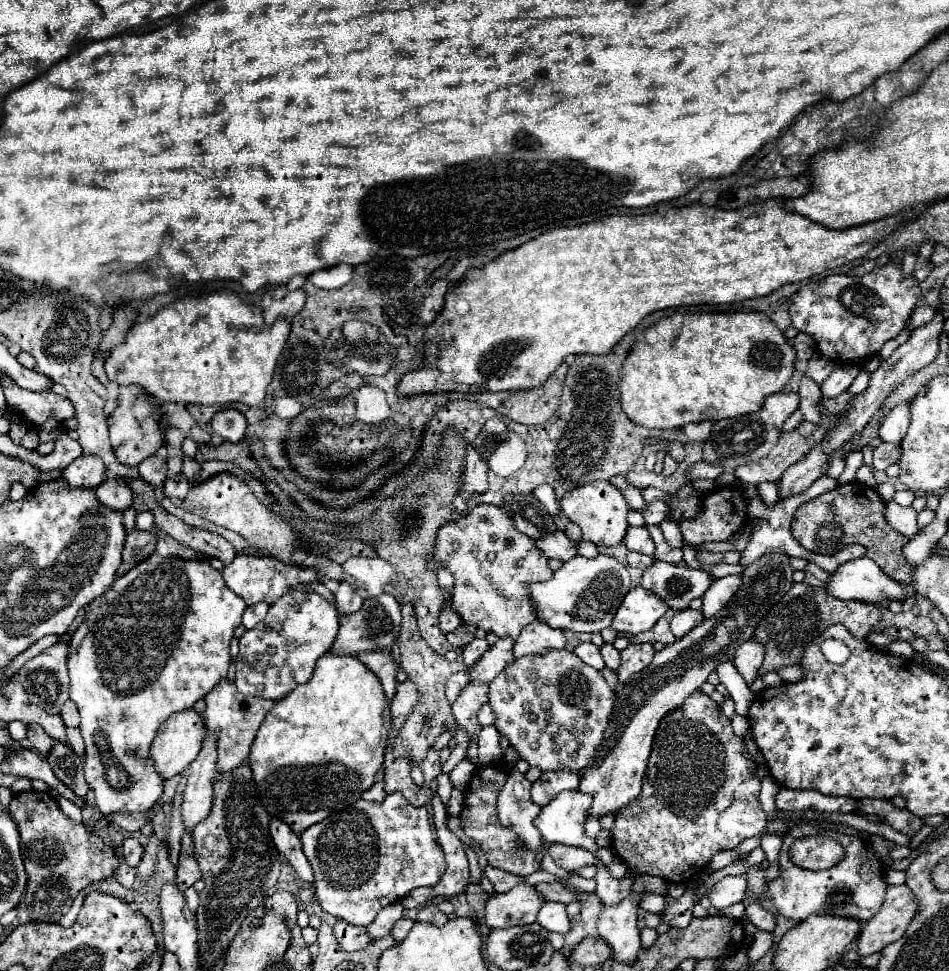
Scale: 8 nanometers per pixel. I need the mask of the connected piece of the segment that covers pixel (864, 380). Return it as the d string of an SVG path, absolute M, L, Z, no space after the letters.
M860 372L858 378L852 382L852 386L848 388L848 394L860 394L860 392L864 392L868 388L868 380L870 380L870 374Z

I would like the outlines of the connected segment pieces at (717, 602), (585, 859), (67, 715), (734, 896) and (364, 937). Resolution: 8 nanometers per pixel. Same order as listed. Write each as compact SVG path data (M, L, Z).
M724 576L724 578L714 580L714 584L702 596L704 618L712 618L722 606L726 606L726 602L734 596L738 584L740 584L738 576Z
M552 844L548 852L556 860L556 864L568 872L574 872L582 866L598 866L598 858L590 850L580 850L580 848L572 848L564 844Z
M68 700L68 702L64 704L64 708L62 708L60 716L62 716L62 720L64 720L64 724L66 724L66 726L74 726L74 728L76 728L76 726L80 724L80 714L78 714L76 704L74 704L72 700Z
M724 876L710 892L708 898L714 908L722 910L746 898L746 876Z
M338 920L334 926L334 936L340 942L340 948L346 952L354 952L354 950L364 950L370 944L370 936L368 930L362 926L352 926L344 920Z

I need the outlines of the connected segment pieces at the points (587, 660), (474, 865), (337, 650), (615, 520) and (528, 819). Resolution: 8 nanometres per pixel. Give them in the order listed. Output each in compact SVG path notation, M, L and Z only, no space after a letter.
M584 642L584 644L576 646L576 648L574 648L574 654L576 654L584 664L588 664L588 666L592 666L592 668L596 668L596 670L602 670L602 668L604 668L604 660L602 660L602 656L600 656L600 650L598 650L592 642Z
M466 848L468 860L470 860L470 884L480 884L482 882L482 868L478 868L478 858L472 848Z
M380 594L376 598L364 600L362 608L356 614L350 616L340 616L340 632L338 638L332 646L332 654L358 654L364 650L384 650L392 648L396 634L400 632L400 606L390 594Z
M598 480L598 482L586 484L582 488L576 488L568 494L564 494L564 498L560 500L560 508L570 522L580 526L582 538L594 542L596 546L616 546L622 542L622 538L628 530L626 514L630 508L628 508L622 492L606 480Z
M510 770L508 780L498 796L498 816L502 826L514 830L530 850L540 850L540 832L534 826L534 818L540 814L540 806L530 796L532 782L526 774Z

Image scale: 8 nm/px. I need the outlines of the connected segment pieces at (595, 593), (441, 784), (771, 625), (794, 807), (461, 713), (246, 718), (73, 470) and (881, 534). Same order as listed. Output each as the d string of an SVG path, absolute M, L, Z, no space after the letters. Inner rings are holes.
M598 554L596 558L574 556L564 562L560 570L554 572L552 580L530 586L532 600L538 604L538 620L550 624L552 628L572 630L572 632L602 632L610 626L624 594L630 590L628 568L608 554Z
M440 774L440 776L436 778L436 782L438 782L438 790L436 790L436 792L438 792L438 796L446 802L446 800L450 798L454 786L452 786L452 782L450 782L450 778L448 778L446 774Z
M794 584L790 592L764 616L764 620L756 626L754 640L762 642L766 648L766 658L758 676L764 676L770 670L798 664L802 650L808 642L820 636L832 624L844 624L852 636L866 638L874 624L880 620L880 610L868 602L844 602L826 594L824 588L814 588L808 584ZM782 642L782 644L780 644Z
M780 788L776 796L776 808L778 810L788 810L788 812L854 812L856 802L850 798L838 798L838 796L826 796L816 790L790 790L790 788Z
M470 682L462 688L458 700L452 704L454 718L458 726L462 726L470 736L474 736L480 730L478 724L478 710L488 702L488 684L486 682Z
M222 678L220 684L216 684L214 690L210 690L206 696L206 712L204 712L204 724L208 732L214 732L218 736L218 764L216 770L218 774L222 772L232 772L238 764L248 760L250 746L256 738L256 732L266 718L268 710L274 706L274 702L264 698L254 698L254 696L244 696L236 690L236 684L230 682L228 678Z
M84 454L62 470L62 478L72 488L76 488L76 486L96 488L106 480L106 466L104 466L104 462L100 462L100 458Z
M850 482L836 486L830 492L820 494L818 498L802 504L796 510L796 516L792 520L792 536L814 554L832 556L838 554L844 546L858 544L866 548L866 556L872 558L884 574L894 578L902 584L912 584L912 572L914 566L908 566L904 562L902 546L908 542L906 536L896 532L886 520L884 520L884 502L878 496L878 492L866 484Z

